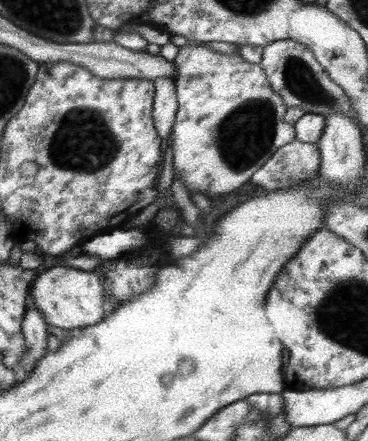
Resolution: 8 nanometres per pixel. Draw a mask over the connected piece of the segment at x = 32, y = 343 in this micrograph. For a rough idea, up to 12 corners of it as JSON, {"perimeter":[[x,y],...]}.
{"perimeter":[[30,301],[22,321],[22,377],[47,352],[45,317]]}

